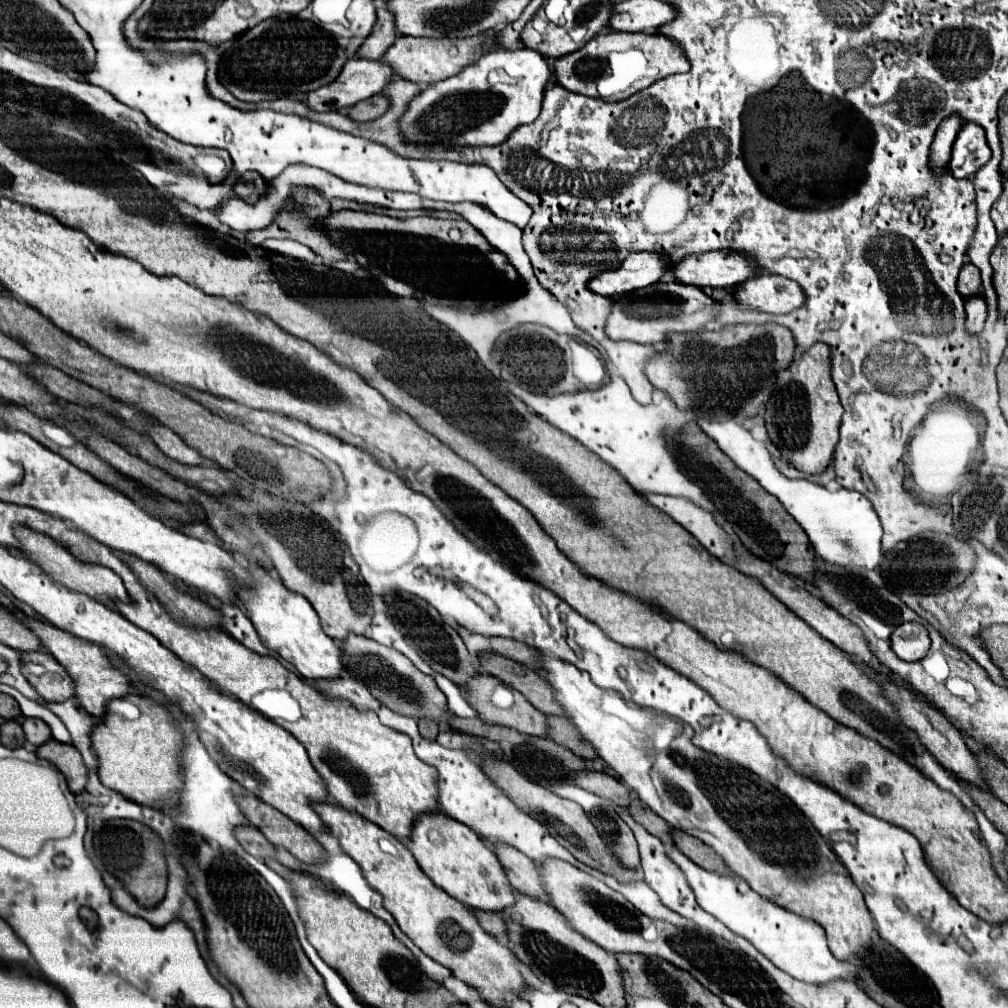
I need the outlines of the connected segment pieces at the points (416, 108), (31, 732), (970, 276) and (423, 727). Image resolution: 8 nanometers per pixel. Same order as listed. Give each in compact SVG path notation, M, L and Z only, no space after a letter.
M530 47L492 51L490 55L482 55L474 65L464 67L458 75L426 87L412 99L400 121L402 133L406 141L418 145L426 141L428 147L440 145L440 141L454 147L498 145L516 127L532 123L540 115L542 95L550 75L548 59Z
M24 719L22 729L26 735L26 741L30 741L34 747L40 747L42 743L46 743L52 737L50 727L40 719Z
M966 263L966 265L962 267L962 271L960 271L958 283L982 283L978 267L974 267L972 263Z
M420 719L418 721L418 727L420 727L420 733L426 737L426 739L436 739L438 737L438 725L434 723L434 721L424 721L424 719Z

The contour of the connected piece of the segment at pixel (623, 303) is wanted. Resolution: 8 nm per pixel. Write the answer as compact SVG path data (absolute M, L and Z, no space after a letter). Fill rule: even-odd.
M680 281L656 283L626 295L620 295L614 309L606 321L606 333L610 339L636 341L636 343L664 343L670 333L686 333L704 329L706 323L714 321L722 309L712 297L708 297L700 287L686 285Z

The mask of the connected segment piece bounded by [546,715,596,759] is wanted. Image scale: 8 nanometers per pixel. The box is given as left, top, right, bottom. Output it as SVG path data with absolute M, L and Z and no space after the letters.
M548 715L546 721L550 727L550 739L568 747L570 751L574 751L582 759L594 759L596 757L596 751L590 747L590 743L586 743L582 739L582 735L576 731L576 727L570 723L570 719L566 719L566 717L560 719L556 715Z

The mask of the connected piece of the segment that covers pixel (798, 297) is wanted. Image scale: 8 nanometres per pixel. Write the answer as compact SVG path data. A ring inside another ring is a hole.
M762 273L740 287L736 287L734 297L738 303L768 311L768 313L790 313L806 303L806 293L798 283L782 275Z

